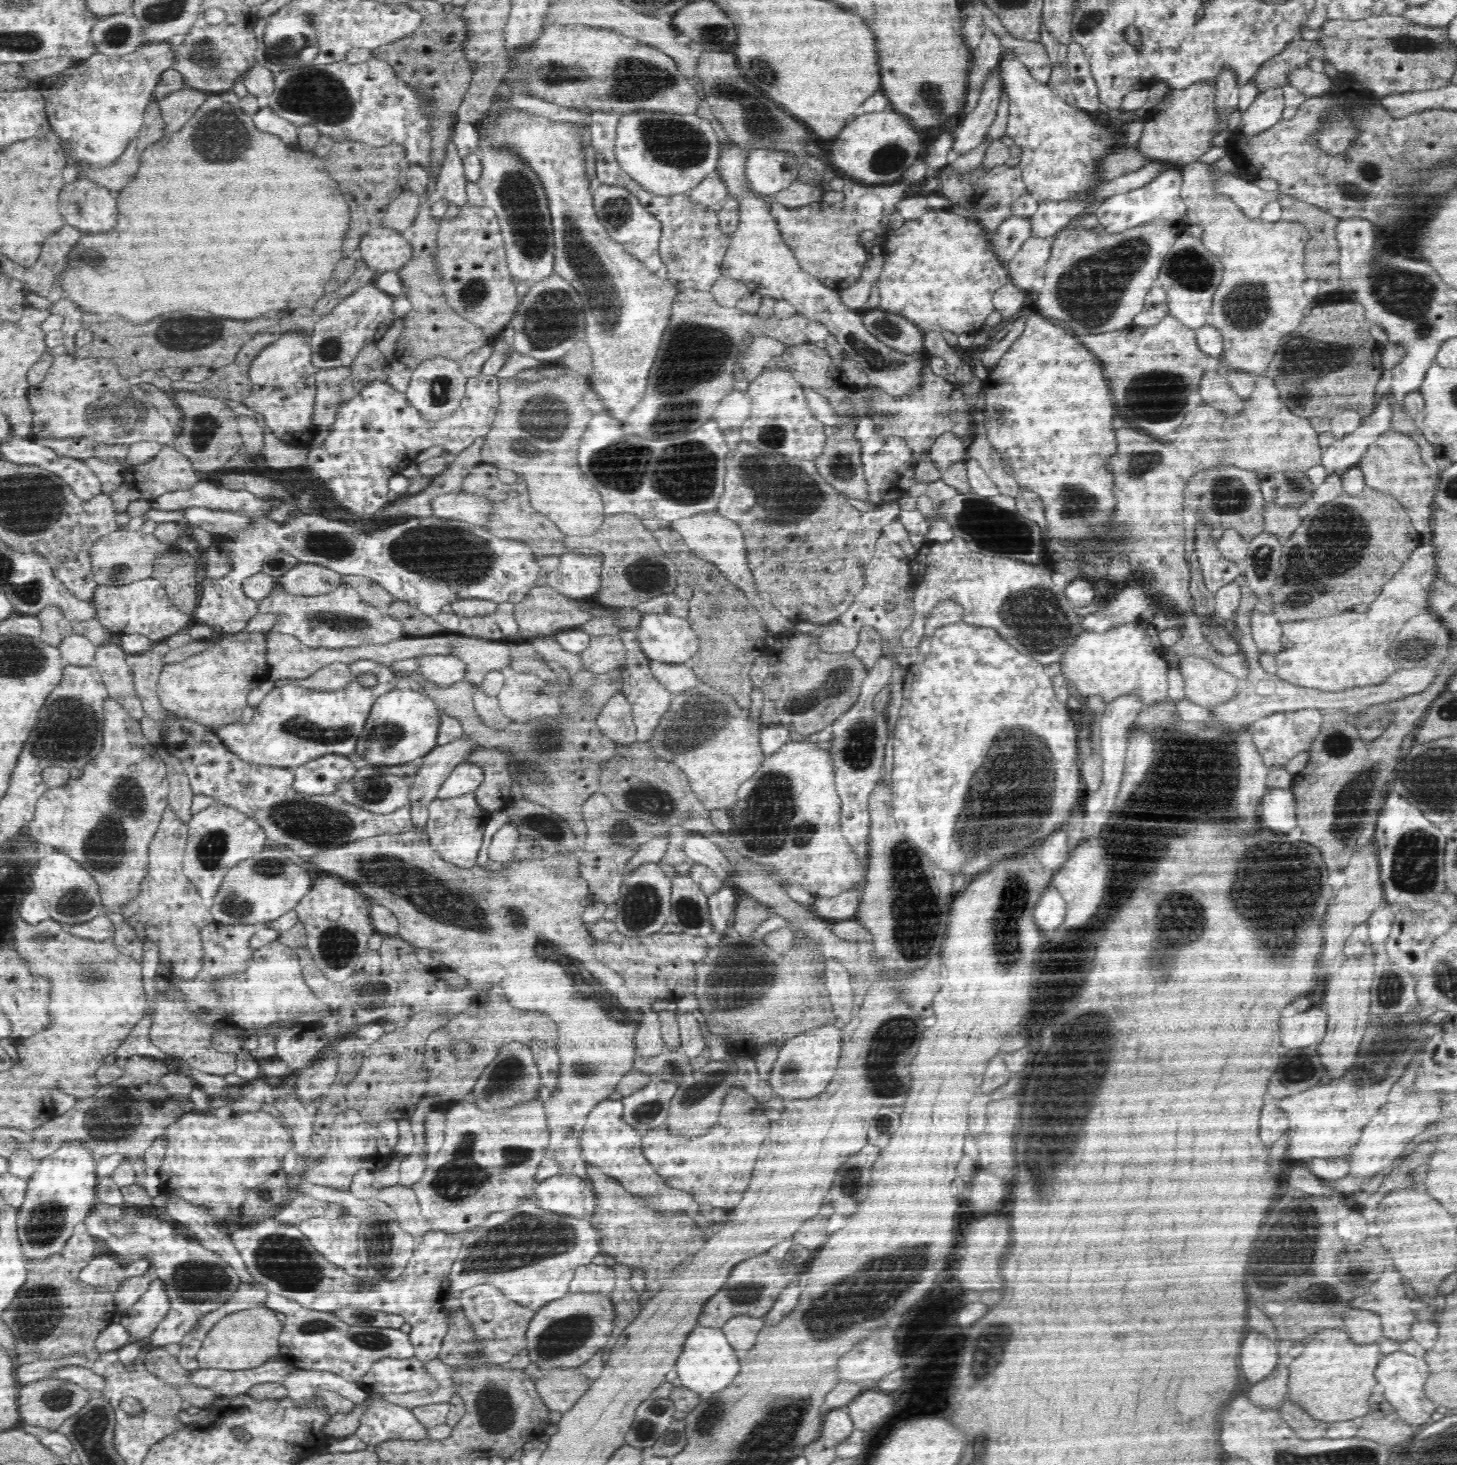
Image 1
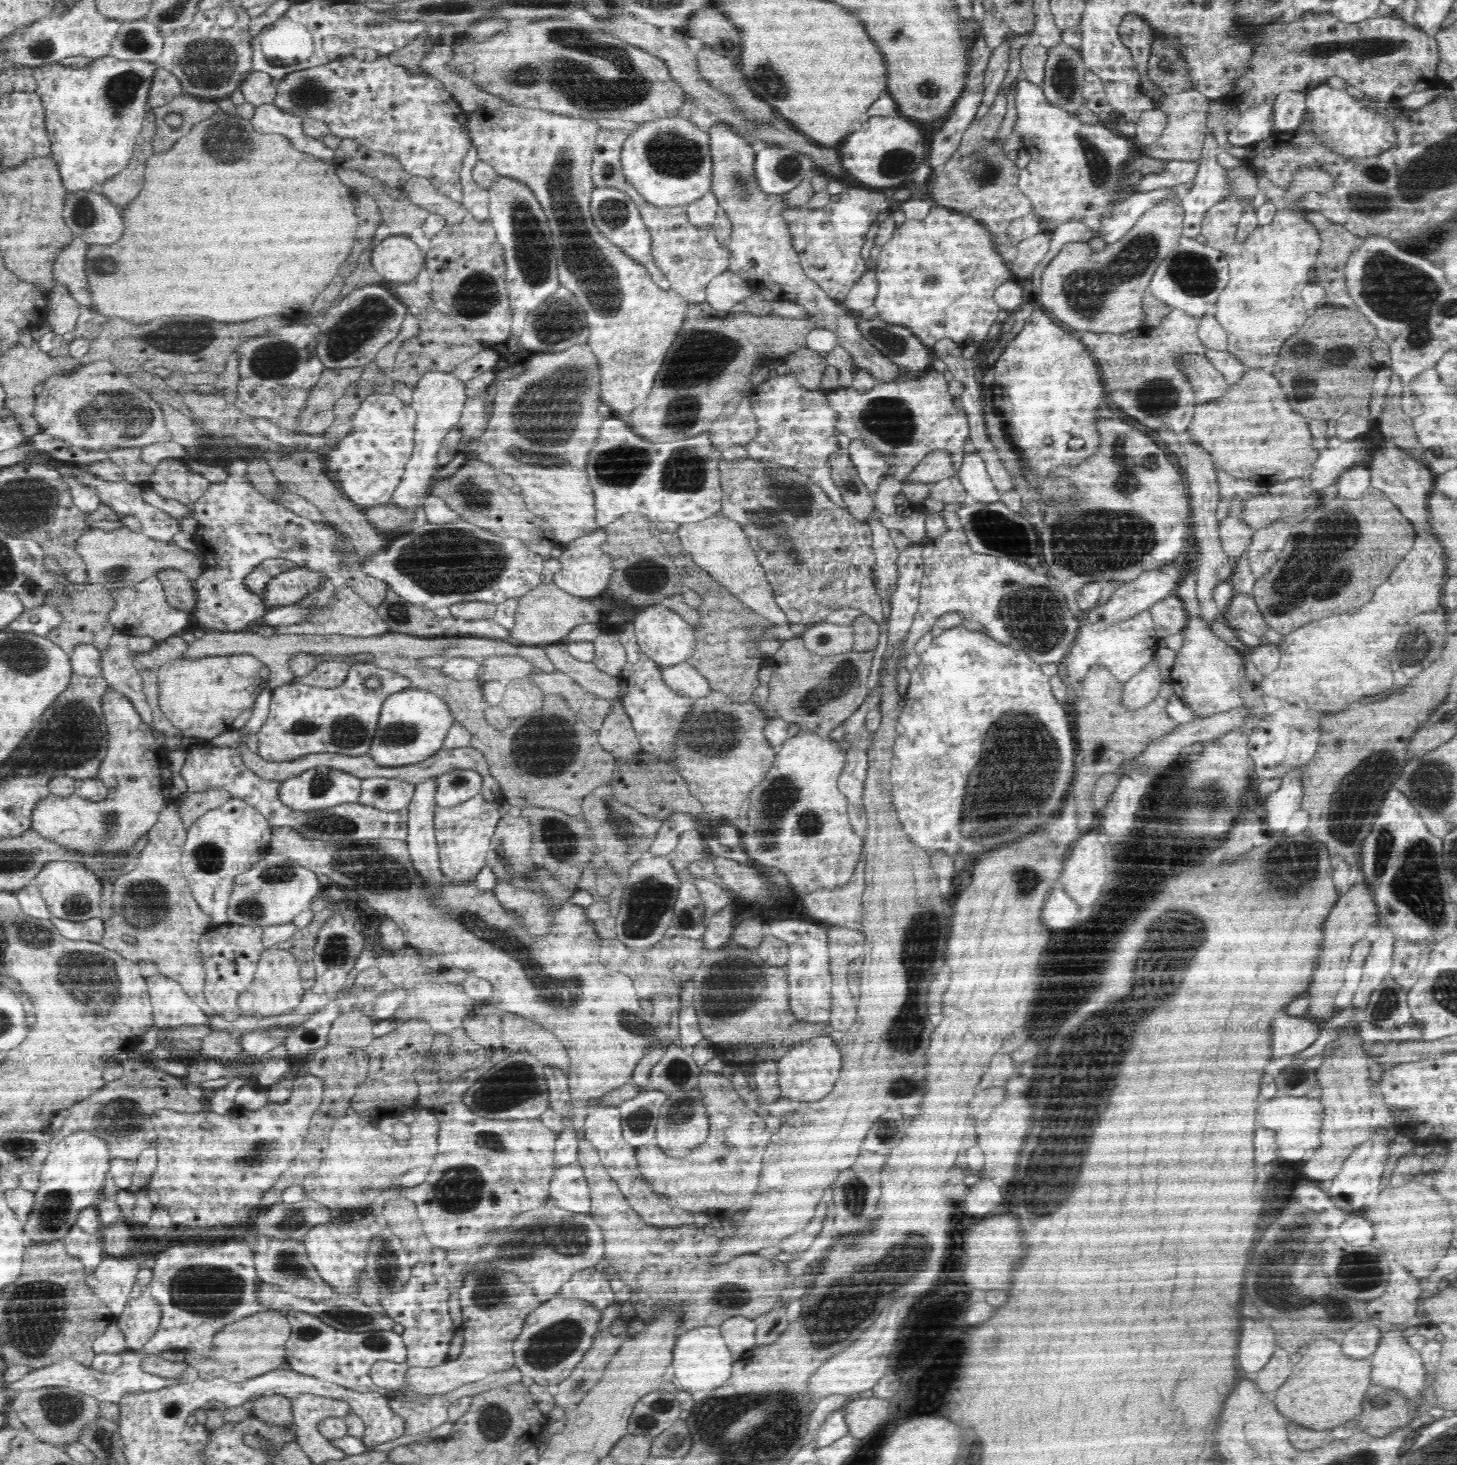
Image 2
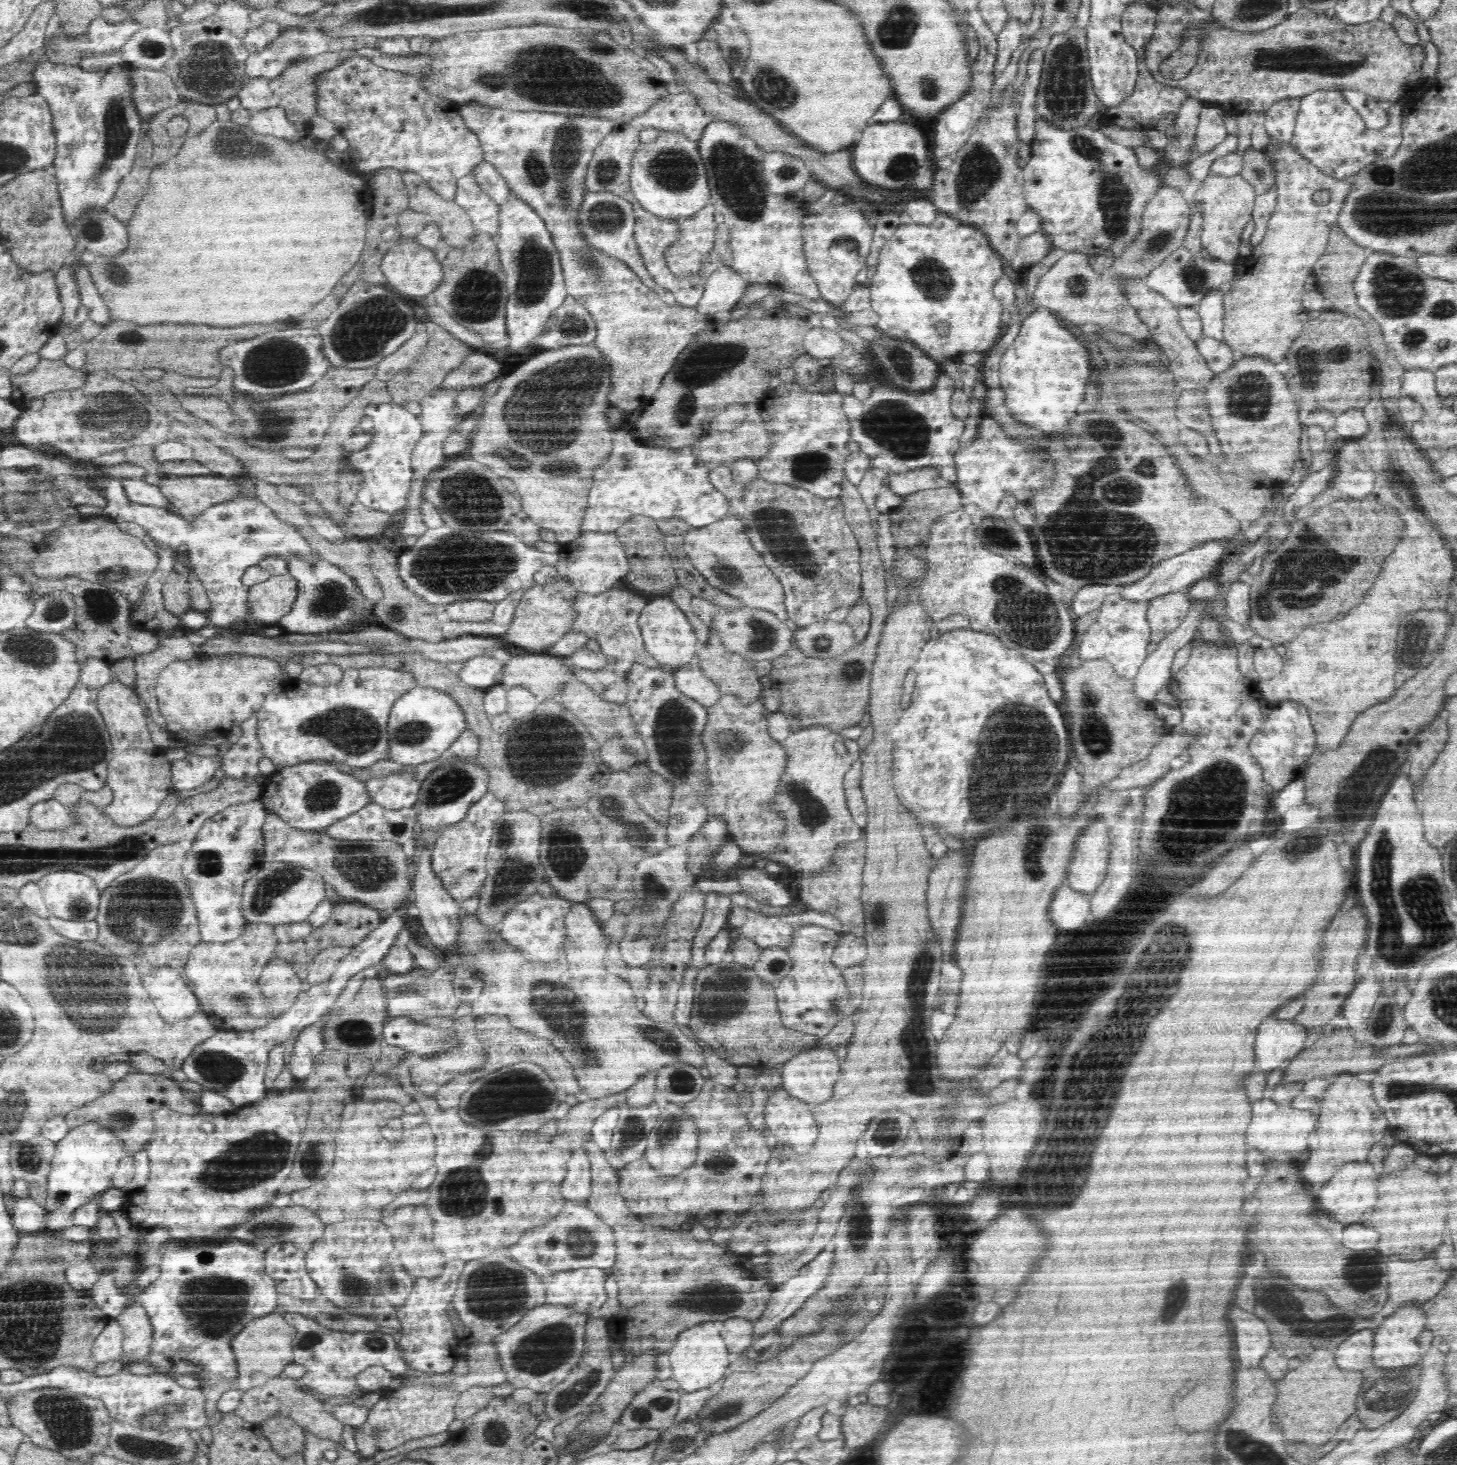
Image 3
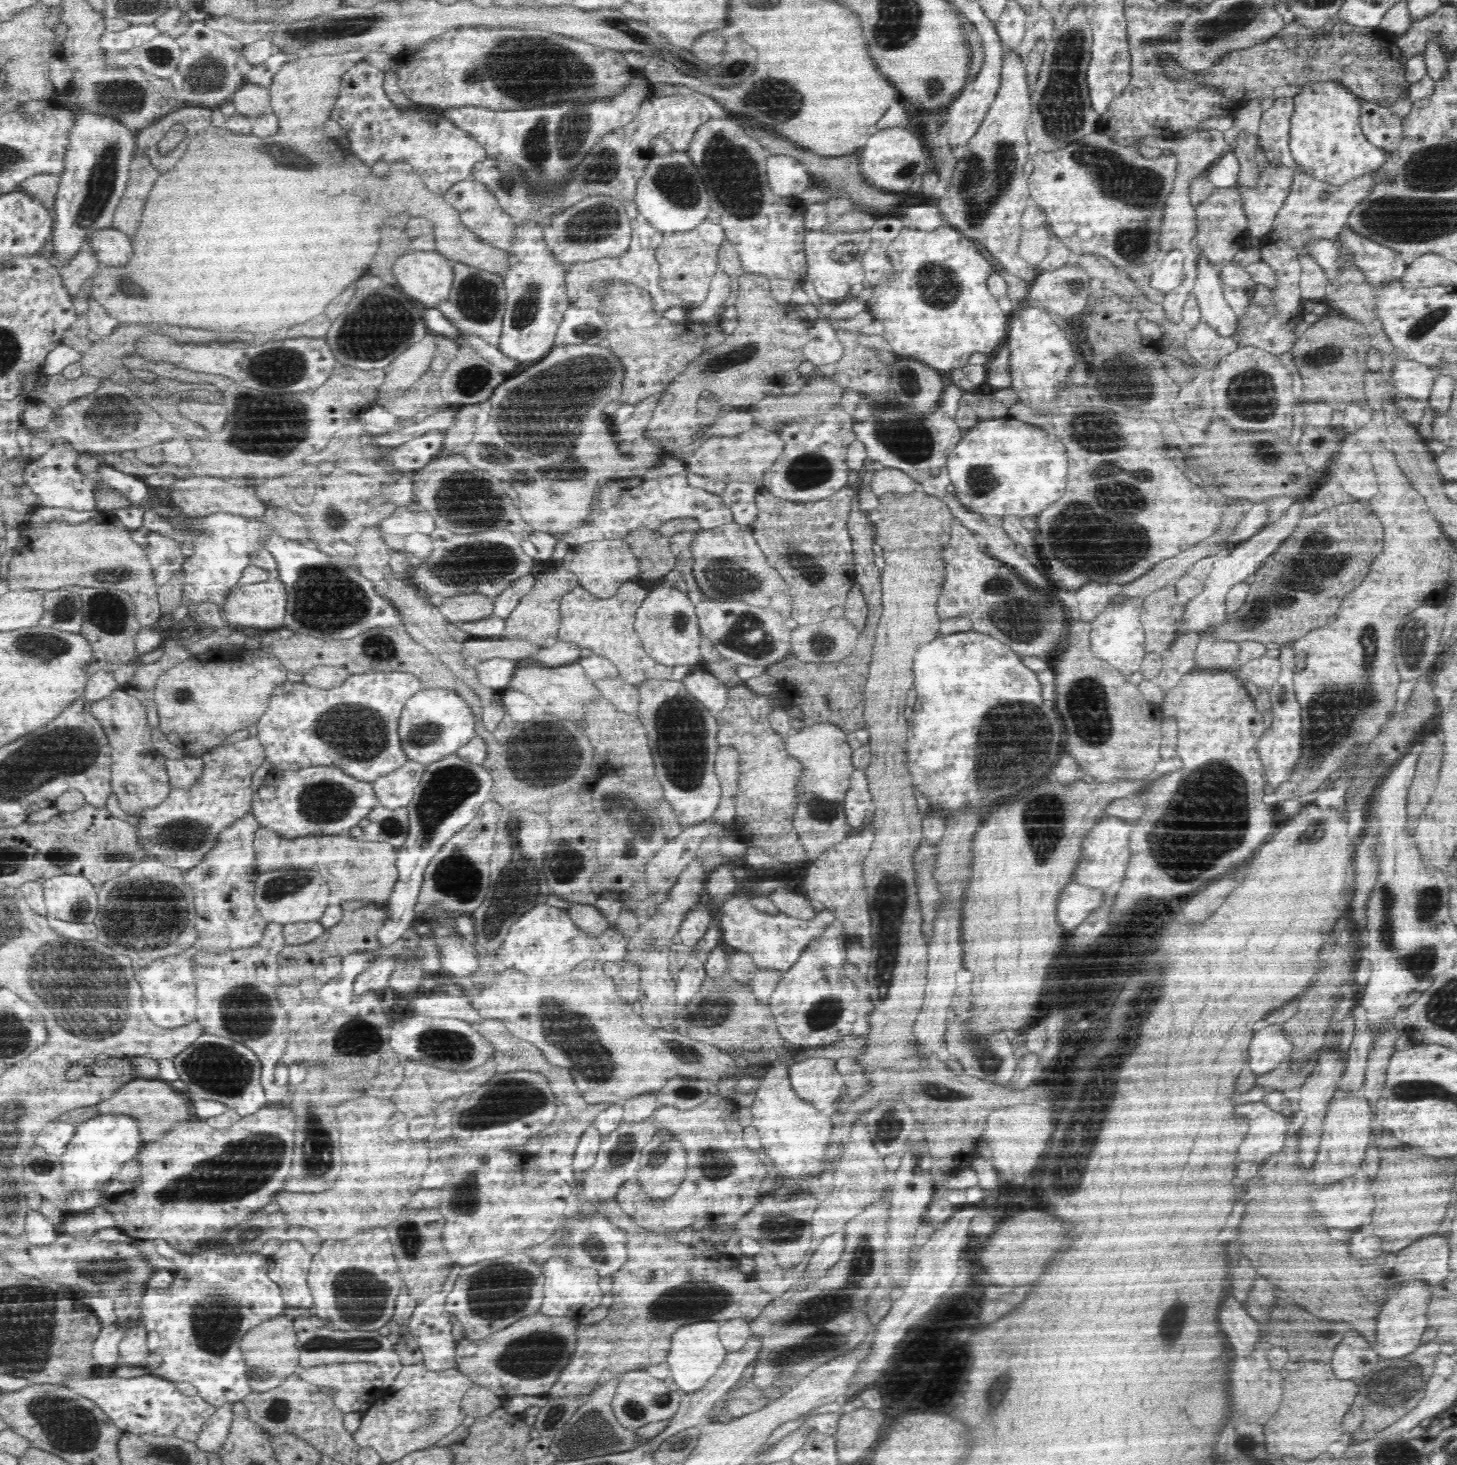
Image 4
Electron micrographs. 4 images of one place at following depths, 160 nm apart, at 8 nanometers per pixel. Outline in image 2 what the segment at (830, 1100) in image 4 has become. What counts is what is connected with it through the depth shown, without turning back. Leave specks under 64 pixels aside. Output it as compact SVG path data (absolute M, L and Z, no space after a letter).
M816 1036L814 1040L804 1040L800 1044L792 1045L788 1052L777 1062L778 1085L782 1096L798 1102L814 1102L822 1096L828 1096L835 1080L838 1080L842 1066L842 1054L838 1046L826 1036Z

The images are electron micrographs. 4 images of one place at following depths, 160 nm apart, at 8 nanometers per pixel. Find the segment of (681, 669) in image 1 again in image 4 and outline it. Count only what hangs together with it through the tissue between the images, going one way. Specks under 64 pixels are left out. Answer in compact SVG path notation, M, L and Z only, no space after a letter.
M695 667L682 682L690 694L713 716L725 710L728 703L728 687L703 667Z

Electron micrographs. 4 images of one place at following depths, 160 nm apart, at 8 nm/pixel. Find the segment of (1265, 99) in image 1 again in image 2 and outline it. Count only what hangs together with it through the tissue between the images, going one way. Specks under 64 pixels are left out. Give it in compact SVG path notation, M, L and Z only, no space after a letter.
M1272 101L1256 104L1239 116L1239 121L1228 134L1231 150L1260 142L1274 133Z

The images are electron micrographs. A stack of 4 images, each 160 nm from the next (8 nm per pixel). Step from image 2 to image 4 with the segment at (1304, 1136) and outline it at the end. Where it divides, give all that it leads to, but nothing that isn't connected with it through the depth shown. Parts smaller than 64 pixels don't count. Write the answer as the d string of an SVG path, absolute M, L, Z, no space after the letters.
M1250 1102L1236 1106L1236 1116L1248 1118L1248 1134L1240 1146L1238 1160L1264 1162L1270 1154L1284 1146L1286 1118L1268 1110L1264 1102Z

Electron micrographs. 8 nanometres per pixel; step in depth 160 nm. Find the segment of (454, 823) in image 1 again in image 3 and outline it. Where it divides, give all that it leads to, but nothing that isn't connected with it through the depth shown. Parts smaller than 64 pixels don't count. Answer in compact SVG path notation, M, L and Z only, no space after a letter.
M488 790L476 804L472 804L464 820L438 830L432 844L432 872L442 881L448 894L459 903L472 898L483 887L487 877L485 864L495 822L505 811L505 804Z

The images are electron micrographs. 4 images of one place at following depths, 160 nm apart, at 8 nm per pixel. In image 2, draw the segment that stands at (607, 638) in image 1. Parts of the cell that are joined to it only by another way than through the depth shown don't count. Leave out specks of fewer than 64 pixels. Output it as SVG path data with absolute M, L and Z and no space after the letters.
M602 631L593 644L596 646L594 664L602 672L619 677L627 664L628 656L624 652L624 646L620 643L617 634Z

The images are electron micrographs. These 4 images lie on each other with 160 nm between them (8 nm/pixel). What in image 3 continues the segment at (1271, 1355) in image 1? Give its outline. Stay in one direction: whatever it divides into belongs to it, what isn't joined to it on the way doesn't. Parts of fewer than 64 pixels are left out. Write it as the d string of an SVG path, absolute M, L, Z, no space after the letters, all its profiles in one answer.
M1238 1308L1228 1312L1236 1332L1236 1356L1242 1366L1258 1366L1270 1350L1270 1332L1264 1320Z

